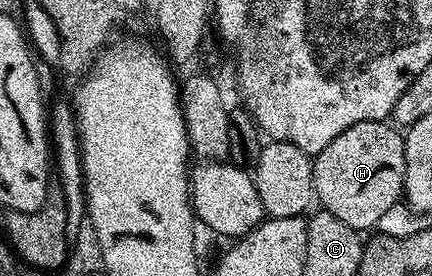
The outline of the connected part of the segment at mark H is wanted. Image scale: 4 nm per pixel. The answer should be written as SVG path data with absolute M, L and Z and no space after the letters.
M388 120L364 121L355 123L355 127L347 127L343 135L335 135L335 139L331 139L331 143L323 147L323 151L316 153L312 162L313 191L319 205L321 201L320 208L335 215L335 219L347 223L347 227L358 231L366 231L365 229L369 228L372 230L392 205L402 200L407 171L405 138L402 130L394 127Z

